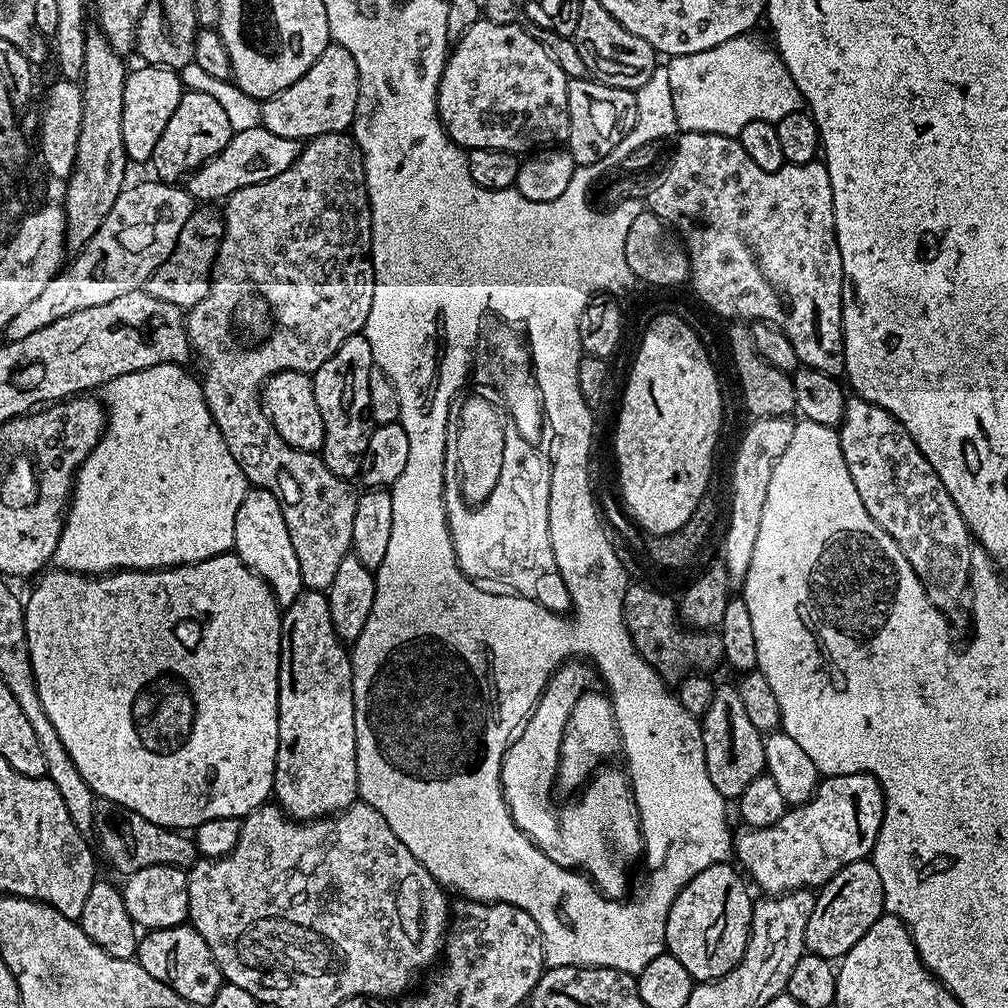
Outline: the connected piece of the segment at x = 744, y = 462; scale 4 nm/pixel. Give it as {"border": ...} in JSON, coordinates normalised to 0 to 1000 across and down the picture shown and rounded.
{"border":[[[756,413],[745,420],[726,456],[726,497],[722,500],[722,525],[718,528],[716,559],[727,585],[737,584],[740,577],[744,554],[748,554],[748,538],[752,538],[752,526],[756,526],[756,505],[760,503],[764,473],[790,426],[790,421],[780,413]]]}

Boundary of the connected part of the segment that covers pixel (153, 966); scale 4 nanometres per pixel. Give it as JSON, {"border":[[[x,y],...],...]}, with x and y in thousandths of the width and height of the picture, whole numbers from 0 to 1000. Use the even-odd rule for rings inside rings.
{"border":[[[186,916],[175,921],[144,924],[135,938],[134,951],[141,958],[141,962],[149,966],[149,970],[157,970],[157,974],[169,978],[173,986],[185,990],[185,994],[191,998],[210,997],[212,986],[216,986],[218,977],[223,975],[212,946],[208,946],[208,938],[204,938],[200,927],[196,927]]]}

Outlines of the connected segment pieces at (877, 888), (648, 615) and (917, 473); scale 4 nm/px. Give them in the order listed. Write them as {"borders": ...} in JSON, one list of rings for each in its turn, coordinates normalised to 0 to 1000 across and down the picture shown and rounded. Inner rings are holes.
{"borders":[[[[858,851],[851,855],[843,855],[827,867],[810,885],[808,903],[804,903],[804,915],[800,915],[798,924],[798,939],[807,948],[814,948],[829,954],[837,948],[871,915],[873,909],[878,908],[877,884],[875,871],[871,871],[871,863],[864,852]]],[[[624,578],[620,585],[619,616],[625,625],[625,633],[637,649],[637,653],[650,667],[661,677],[674,677],[688,669],[706,669],[710,662],[718,659],[718,646],[716,645],[716,633],[710,625],[684,625],[677,621],[673,614],[673,599],[666,595],[659,587],[651,583],[642,583],[639,579]]],[[[848,391],[842,392],[837,398],[837,414],[833,416],[831,432],[839,466],[843,466],[847,486],[851,486],[855,502],[859,502],[859,510],[863,510],[869,521],[879,526],[879,530],[883,530],[887,538],[891,538],[895,550],[899,550],[899,558],[903,558],[926,601],[937,608],[945,620],[952,619],[955,615],[957,618],[958,611],[957,608],[956,611],[952,608],[952,598],[955,595],[957,598],[962,583],[962,529],[950,502],[946,502],[946,494],[942,494],[938,482],[935,482],[927,462],[919,458],[915,446],[911,446],[907,435],[903,435],[895,419],[887,415],[887,411]]]]}

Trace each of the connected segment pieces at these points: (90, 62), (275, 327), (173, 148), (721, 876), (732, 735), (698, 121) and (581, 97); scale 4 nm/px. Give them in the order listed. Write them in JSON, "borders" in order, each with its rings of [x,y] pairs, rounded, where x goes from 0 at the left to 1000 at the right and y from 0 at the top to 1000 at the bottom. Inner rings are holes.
{"borders":[[[[91,30],[85,38],[85,62],[81,76],[83,105],[81,107],[81,129],[77,135],[77,149],[73,157],[71,172],[67,174],[63,187],[62,205],[65,216],[66,245],[71,248],[82,246],[97,224],[105,220],[109,204],[117,200],[117,192],[125,186],[123,174],[129,160],[125,145],[121,141],[121,97],[125,93],[125,77],[128,68],[123,67],[120,53],[113,51],[102,32]]],[[[328,131],[318,135],[311,135],[299,146],[298,153],[292,165],[280,169],[272,177],[264,181],[256,181],[252,185],[240,185],[232,193],[226,195],[220,206],[222,215],[222,235],[214,253],[214,262],[208,271],[206,294],[200,296],[186,311],[187,339],[191,350],[198,352],[202,360],[202,373],[200,384],[204,401],[210,412],[210,418],[216,423],[220,435],[226,443],[226,449],[236,458],[240,470],[246,475],[247,481],[268,486],[272,494],[280,502],[280,510],[284,514],[284,526],[288,526],[288,538],[292,538],[292,550],[296,550],[296,565],[300,565],[300,577],[306,585],[323,585],[327,577],[331,577],[331,569],[335,565],[339,554],[349,548],[349,531],[351,530],[351,506],[355,495],[354,485],[349,485],[344,475],[331,470],[321,461],[320,455],[314,449],[301,448],[288,442],[276,431],[262,410],[260,400],[260,386],[270,373],[277,369],[304,369],[312,370],[343,335],[360,330],[361,320],[367,312],[367,303],[371,301],[371,276],[373,269],[369,263],[369,205],[365,199],[365,186],[361,176],[361,152],[354,145],[352,138],[345,131]]],[[[184,90],[177,101],[177,109],[173,109],[169,121],[165,121],[165,129],[161,129],[161,137],[157,137],[157,145],[153,145],[149,166],[156,171],[152,172],[160,180],[182,180],[208,157],[215,155],[224,145],[224,141],[228,141],[230,132],[228,120],[213,97],[208,97],[208,93]]],[[[722,855],[705,857],[696,867],[688,867],[669,891],[661,911],[662,947],[673,950],[690,974],[716,970],[734,953],[742,938],[748,889],[742,886],[739,870],[724,858]]],[[[725,678],[711,682],[704,700],[696,711],[696,736],[700,752],[700,768],[708,776],[708,784],[719,792],[733,792],[740,780],[748,772],[759,769],[758,730],[744,717],[740,704],[736,701],[736,692]]],[[[729,36],[704,50],[692,54],[666,57],[662,63],[667,102],[673,129],[680,131],[712,132],[717,135],[733,136],[736,125],[748,120],[770,122],[782,113],[797,108],[797,95],[784,77],[777,62],[769,51],[760,48],[748,36]]],[[[586,77],[564,78],[563,81],[563,138],[562,150],[570,157],[572,164],[588,163],[601,156],[623,133],[631,123],[633,105],[631,92],[626,87],[601,85]]]]}

